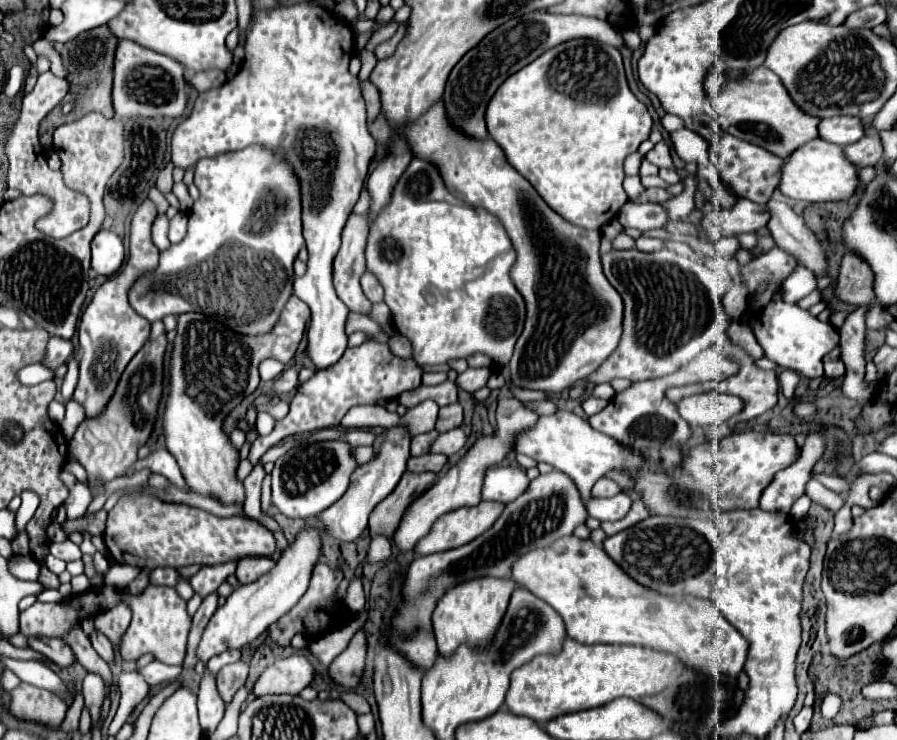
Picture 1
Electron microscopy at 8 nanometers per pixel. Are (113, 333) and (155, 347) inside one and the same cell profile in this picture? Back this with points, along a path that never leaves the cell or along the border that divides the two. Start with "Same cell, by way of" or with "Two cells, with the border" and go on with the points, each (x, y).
Two cells, with the border (101, 413), (110, 396), (113, 396), (117, 383), (123, 371), (127, 368), (129, 361), (133, 359), (147, 342), (152, 324)

